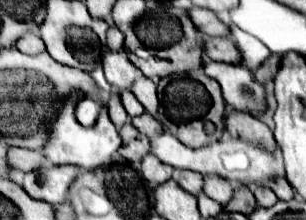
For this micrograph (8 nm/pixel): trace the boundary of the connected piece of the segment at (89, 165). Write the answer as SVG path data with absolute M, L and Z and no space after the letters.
M67 101L63 105L63 109L59 111L57 119L51 123L51 139L45 145L45 157L53 165L77 165L77 167L83 167L87 171L93 171L97 167L109 165L113 153L119 147L121 147L121 137L119 137L115 125L111 123L105 107L103 107L103 111L101 111L101 115L93 127L83 127L73 115L71 101Z

